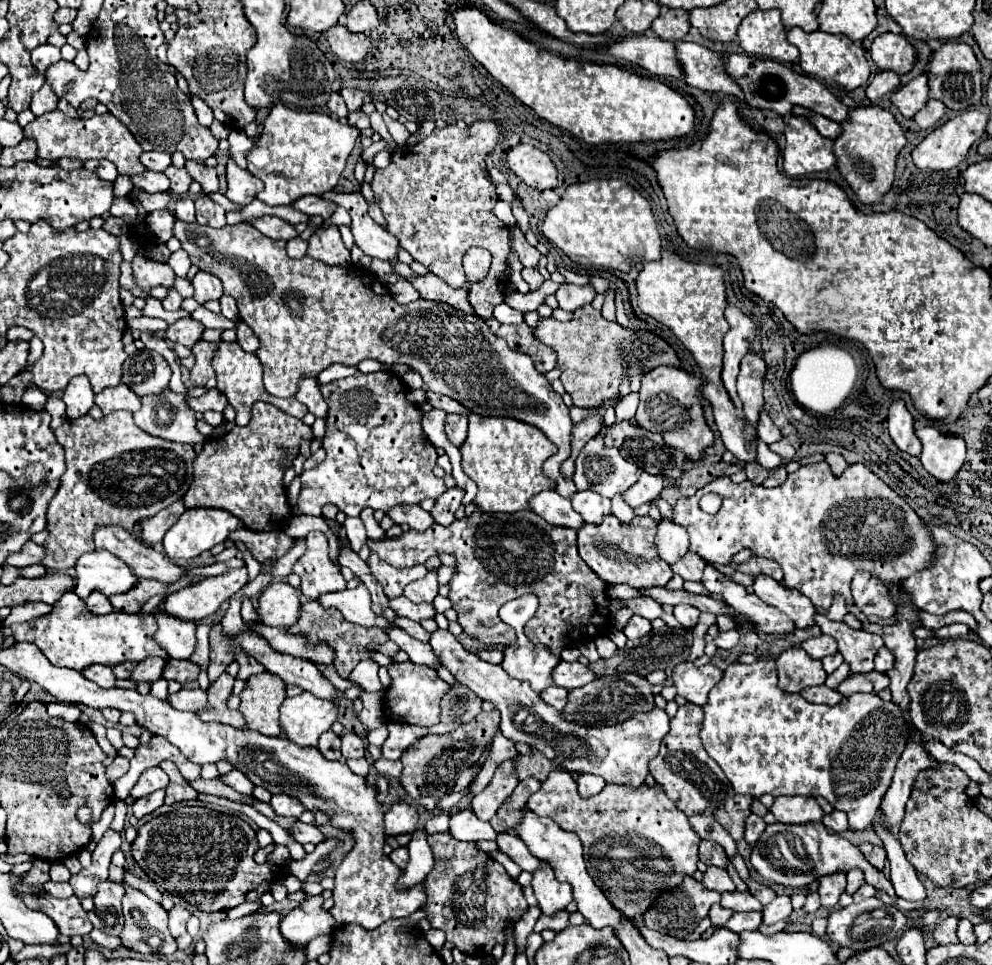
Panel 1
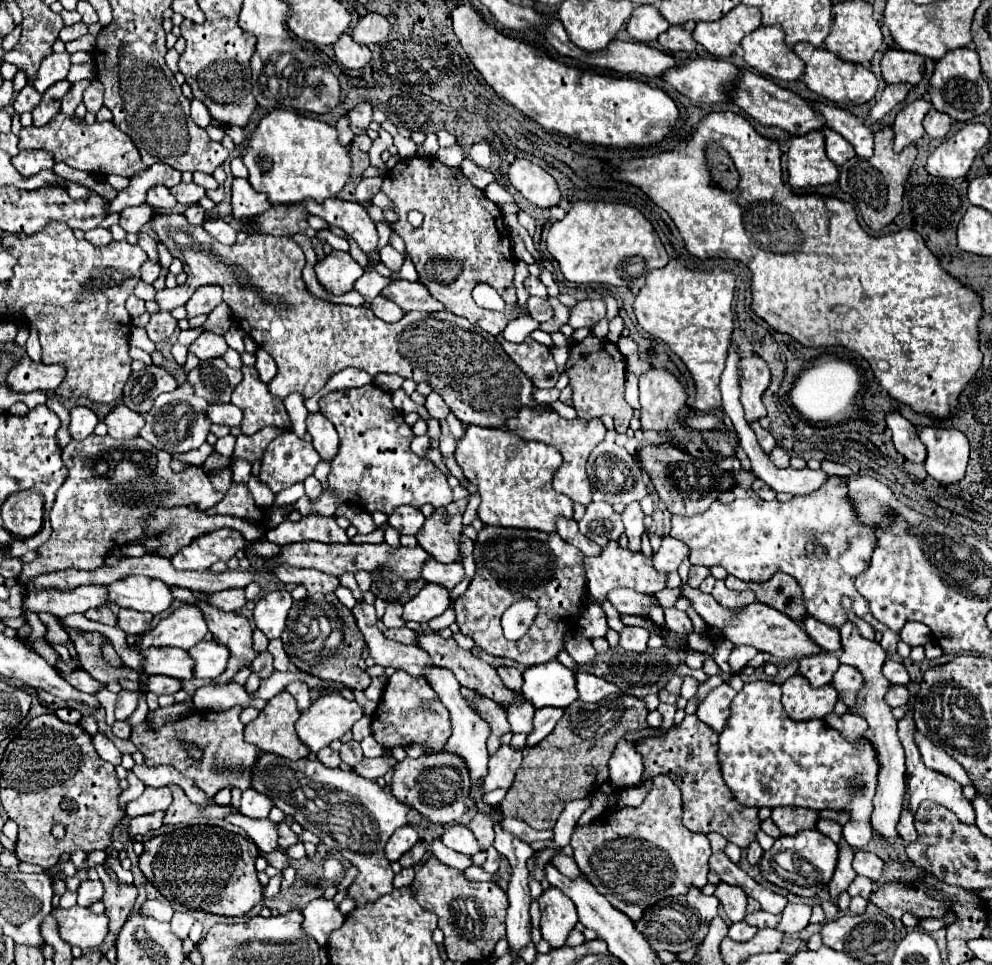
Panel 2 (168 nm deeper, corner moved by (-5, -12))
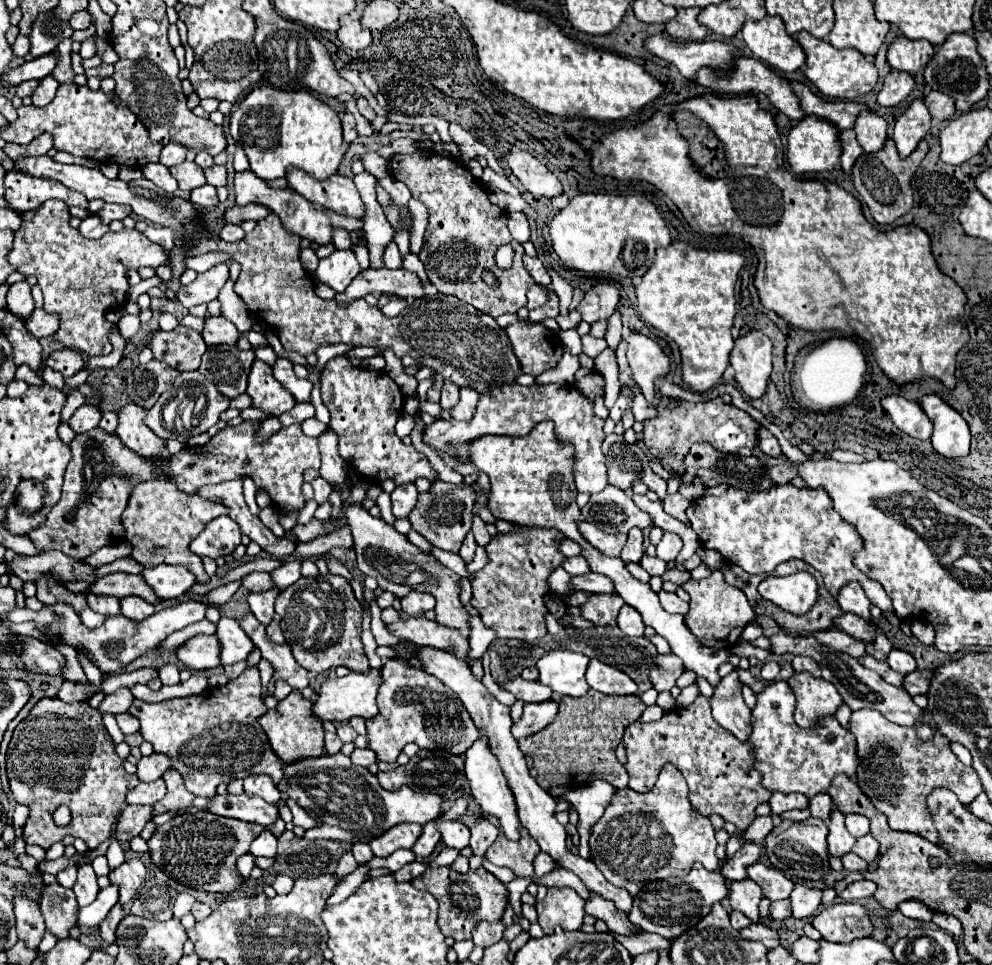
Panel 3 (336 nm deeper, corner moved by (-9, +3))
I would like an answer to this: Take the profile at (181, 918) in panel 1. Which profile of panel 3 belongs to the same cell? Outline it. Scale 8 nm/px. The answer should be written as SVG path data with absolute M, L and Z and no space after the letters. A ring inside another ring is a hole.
M178 894L176 904L174 904L174 918L180 920L182 916L186 916L190 912L190 908L192 908L194 902L196 902L194 896L190 896L190 894Z

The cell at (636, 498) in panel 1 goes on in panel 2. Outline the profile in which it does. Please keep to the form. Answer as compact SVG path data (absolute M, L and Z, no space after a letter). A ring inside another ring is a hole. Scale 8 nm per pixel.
M630 503L626 507L626 511L622 513L622 521L624 521L624 527L626 527L626 537L628 537L628 549L632 553L638 553L640 551L640 541L642 541L642 535L644 535L644 513L640 511L640 505L638 503Z

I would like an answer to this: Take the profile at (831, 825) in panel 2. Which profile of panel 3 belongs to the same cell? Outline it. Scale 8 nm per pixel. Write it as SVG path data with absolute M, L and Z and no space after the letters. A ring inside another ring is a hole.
M816 794L814 798L810 798L810 812L816 818L822 818L824 822L830 820L830 812L832 812L832 800L828 794Z

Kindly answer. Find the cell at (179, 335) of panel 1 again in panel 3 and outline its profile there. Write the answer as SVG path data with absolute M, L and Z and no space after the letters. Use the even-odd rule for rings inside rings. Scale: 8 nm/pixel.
M206 318L202 338L208 346L218 346L218 344L236 344L238 340L238 330L236 326L226 320L226 318Z

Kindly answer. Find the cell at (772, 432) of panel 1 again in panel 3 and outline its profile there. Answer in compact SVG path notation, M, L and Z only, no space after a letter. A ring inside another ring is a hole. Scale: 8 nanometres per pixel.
M664 398L658 406L658 416L654 420L644 422L644 442L648 448L656 448L662 466L668 466L672 474L682 474L682 458L690 450L694 442L708 442L720 452L736 454L740 448L754 448L758 444L758 428L756 422L748 412L736 408L734 404L724 404L722 398L714 398L708 402L692 404L682 402L676 408L666 408L668 398Z

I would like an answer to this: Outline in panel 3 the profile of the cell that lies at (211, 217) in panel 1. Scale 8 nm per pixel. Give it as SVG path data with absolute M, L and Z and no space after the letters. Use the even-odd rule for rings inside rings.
M224 224L224 228L220 230L220 238L226 242L236 242L244 238L244 230L238 224Z

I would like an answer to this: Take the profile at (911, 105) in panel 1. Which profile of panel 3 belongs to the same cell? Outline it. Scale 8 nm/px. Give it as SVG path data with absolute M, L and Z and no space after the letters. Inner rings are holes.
M916 98L914 102L910 102L910 106L906 108L906 112L896 120L894 126L894 142L898 146L900 156L908 156L918 142L928 134L930 130L930 114L928 108L924 106L922 98Z

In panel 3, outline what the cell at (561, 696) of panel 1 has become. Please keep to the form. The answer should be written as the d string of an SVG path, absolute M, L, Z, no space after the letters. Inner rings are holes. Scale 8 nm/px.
M548 700L546 704L524 704L522 718L512 726L516 740L522 736L532 736L532 734L540 732L554 720L556 714L558 714L556 700Z

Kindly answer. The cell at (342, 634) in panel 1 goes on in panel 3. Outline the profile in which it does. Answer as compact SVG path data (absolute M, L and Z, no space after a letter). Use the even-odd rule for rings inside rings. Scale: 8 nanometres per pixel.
M318 574L310 578L300 578L290 588L282 590L276 600L276 614L280 616L280 626L284 632L286 642L292 646L292 654L298 660L300 666L304 666L310 672L326 672L332 666L346 666L354 672L368 672L368 658L364 654L364 646L360 640L362 632L362 606L356 600L352 586L346 578L334 576L334 574Z

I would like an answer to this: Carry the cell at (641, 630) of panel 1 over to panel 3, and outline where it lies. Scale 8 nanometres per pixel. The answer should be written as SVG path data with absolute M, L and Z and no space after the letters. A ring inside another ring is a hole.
M628 604L622 606L616 622L618 622L618 628L620 628L626 636L644 636L642 616L638 616L638 612L634 612L634 608L630 608Z

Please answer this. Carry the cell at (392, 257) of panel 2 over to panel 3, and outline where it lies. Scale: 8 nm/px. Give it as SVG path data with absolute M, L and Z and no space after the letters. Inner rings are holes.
M408 252L406 256L402 256L402 268L410 270L410 272L416 272L420 276L422 284L428 284L428 278L426 278L426 272L424 272L424 264L422 264L422 260L416 254Z

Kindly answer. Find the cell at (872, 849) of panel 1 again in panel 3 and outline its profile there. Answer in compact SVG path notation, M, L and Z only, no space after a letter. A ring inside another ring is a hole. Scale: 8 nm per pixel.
M866 834L866 836L862 836L862 838L856 840L852 852L858 854L860 858L864 858L870 864L870 862L874 862L878 858L880 846L878 846L878 842L876 842L876 838L872 834Z

